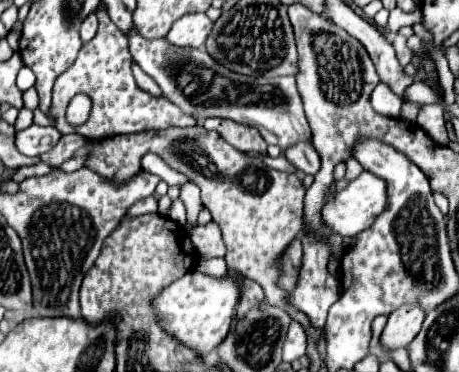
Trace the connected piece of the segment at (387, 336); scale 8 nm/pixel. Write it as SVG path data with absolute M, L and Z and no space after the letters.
M403 304L393 314L389 314L389 322L381 334L383 350L407 348L407 344L421 330L425 316L427 312L417 304Z

